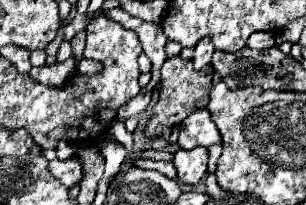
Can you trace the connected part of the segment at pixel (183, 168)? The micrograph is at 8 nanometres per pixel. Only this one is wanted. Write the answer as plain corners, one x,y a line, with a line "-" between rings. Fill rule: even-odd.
205,148
179,150
173,158
177,178
183,184
197,186
201,182
201,178
205,176
205,172
207,172
207,158
209,158
209,152

